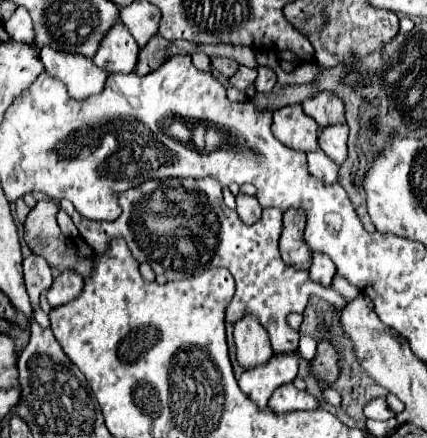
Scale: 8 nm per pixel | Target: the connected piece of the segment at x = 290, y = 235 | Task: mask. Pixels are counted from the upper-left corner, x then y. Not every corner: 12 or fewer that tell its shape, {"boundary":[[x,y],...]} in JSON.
{"boundary":[[283,213],[279,251],[285,263],[309,269],[303,239],[305,213]]}

